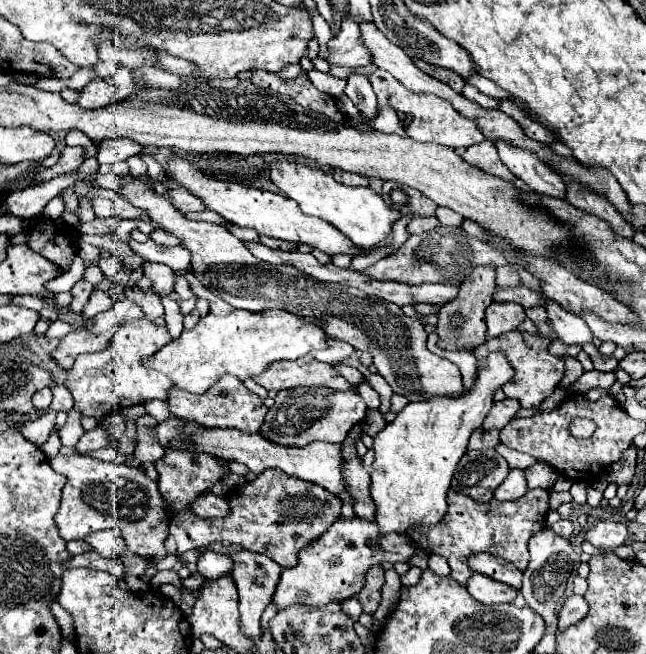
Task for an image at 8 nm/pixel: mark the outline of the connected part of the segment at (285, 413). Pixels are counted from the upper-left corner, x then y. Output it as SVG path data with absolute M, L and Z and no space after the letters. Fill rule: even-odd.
M298 387L290 391L280 391L274 397L274 405L268 409L258 433L276 445L304 447L312 441L328 441L340 445L346 439L348 431L358 421L362 421L362 417L366 417L366 403L358 393L332 393L330 389L312 393L310 389Z

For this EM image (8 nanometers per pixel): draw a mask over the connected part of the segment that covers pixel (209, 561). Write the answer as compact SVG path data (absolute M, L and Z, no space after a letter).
M206 551L198 557L198 571L206 579L218 579L218 577L226 575L230 569L232 569L232 559L222 553Z

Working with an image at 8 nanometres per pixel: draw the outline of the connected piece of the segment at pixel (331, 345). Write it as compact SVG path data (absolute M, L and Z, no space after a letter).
M330 339L330 341L326 341L328 343L328 347L326 349L322 349L322 351L318 351L318 353L312 353L312 357L316 359L316 361L326 361L326 363L342 363L342 359L346 359L346 357L350 357L350 353L354 351L350 345L346 345L346 343L342 343L342 341L334 341L334 339Z

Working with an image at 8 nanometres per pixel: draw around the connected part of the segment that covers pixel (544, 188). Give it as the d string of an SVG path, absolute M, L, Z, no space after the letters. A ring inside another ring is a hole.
M502 141L496 143L496 149L498 149L504 165L518 179L522 179L532 191L542 193L546 197L564 199L566 187L564 187L562 177L558 173L552 173L552 169L548 169L542 161L538 161L538 157L532 151L516 149L516 147L506 145Z

